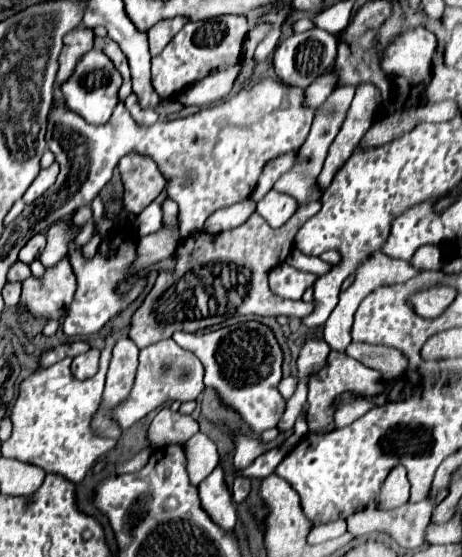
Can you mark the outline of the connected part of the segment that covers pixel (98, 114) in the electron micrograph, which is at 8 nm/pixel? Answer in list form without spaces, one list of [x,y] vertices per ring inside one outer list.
[[[92,49],[86,55],[82,55],[82,59],[76,63],[70,79],[66,79],[66,83],[60,85],[60,91],[64,93],[66,105],[74,113],[82,115],[88,123],[106,123],[112,115],[116,101],[118,101],[120,85],[122,85],[122,77],[116,71],[114,63],[110,63],[110,59],[106,57],[104,51]]]

